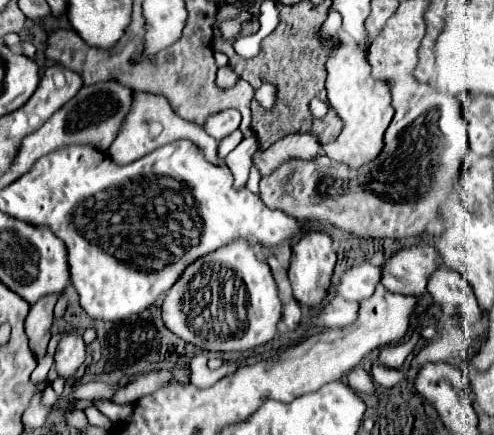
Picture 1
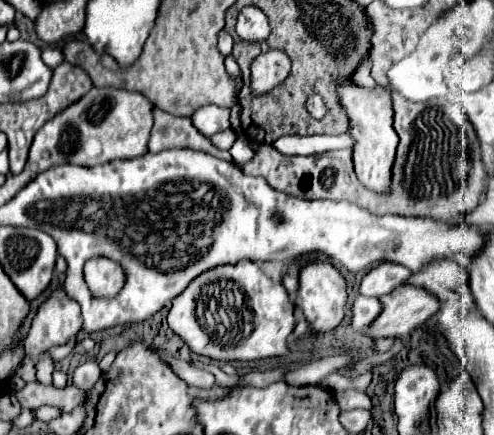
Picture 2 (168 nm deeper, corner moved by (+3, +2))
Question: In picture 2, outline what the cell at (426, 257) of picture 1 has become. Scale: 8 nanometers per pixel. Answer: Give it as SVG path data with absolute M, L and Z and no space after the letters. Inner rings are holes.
M435 259L421 271L411 273L405 285L429 289L429 293L433 293L441 303L473 307L467 271L451 259Z

